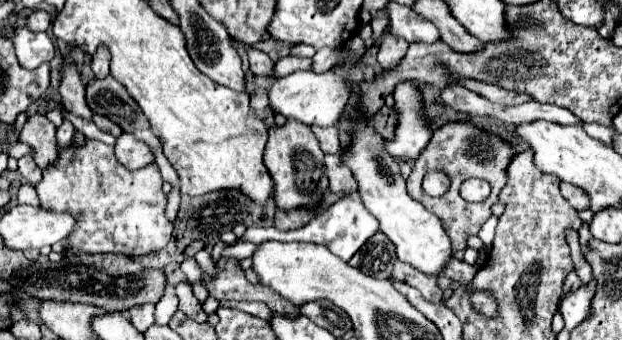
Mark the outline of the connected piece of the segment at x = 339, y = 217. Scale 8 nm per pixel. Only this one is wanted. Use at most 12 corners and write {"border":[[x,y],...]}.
{"border":[[357,191],[301,229],[247,227],[235,243],[263,239],[325,245],[349,261],[379,221]]}

